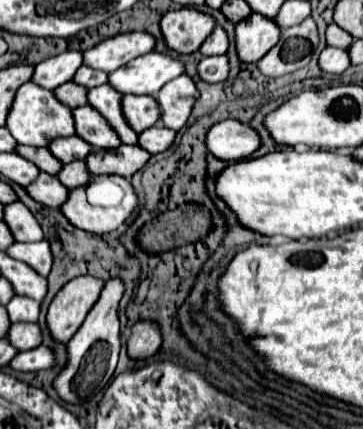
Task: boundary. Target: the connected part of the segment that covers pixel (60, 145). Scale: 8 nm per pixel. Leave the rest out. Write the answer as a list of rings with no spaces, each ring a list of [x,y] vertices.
[[[71,135],[71,137],[51,139],[47,149],[61,163],[69,163],[69,161],[75,161],[75,159],[85,159],[91,151],[91,145],[85,145],[85,141],[81,141],[77,135]]]

